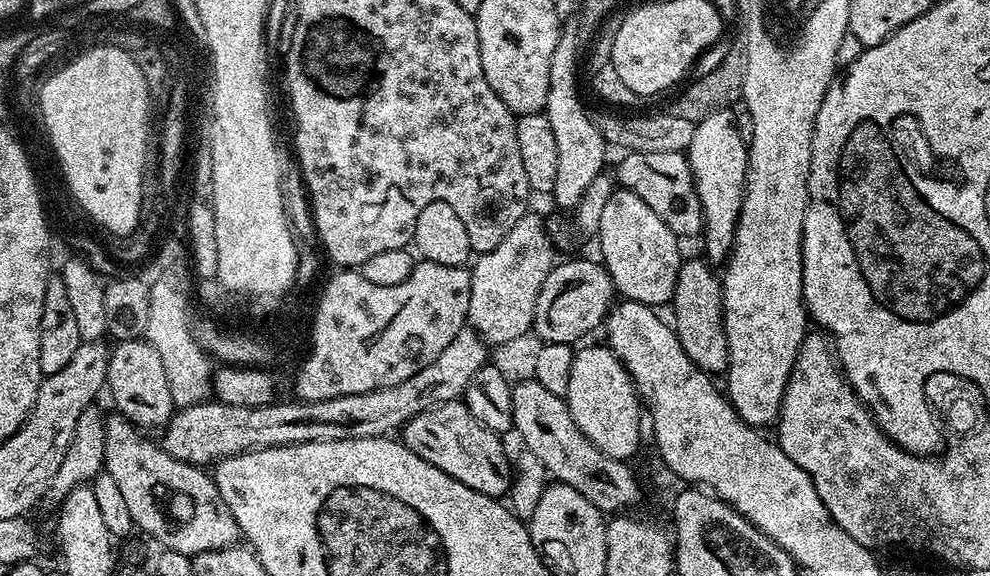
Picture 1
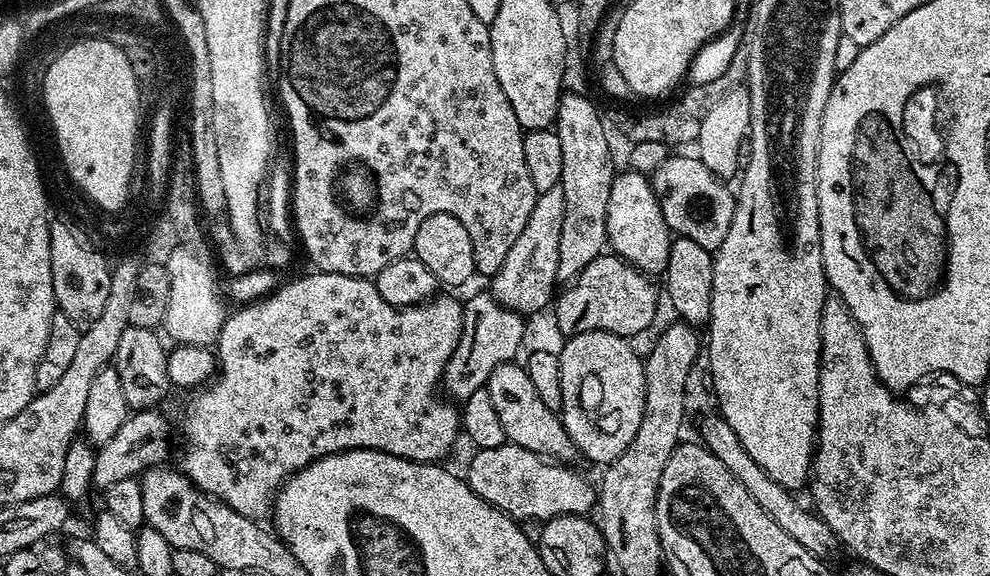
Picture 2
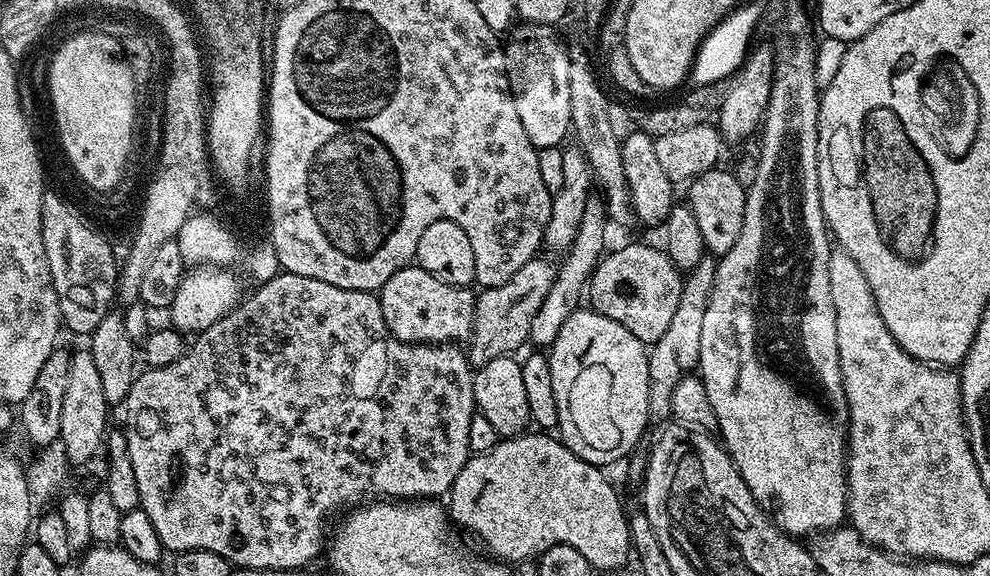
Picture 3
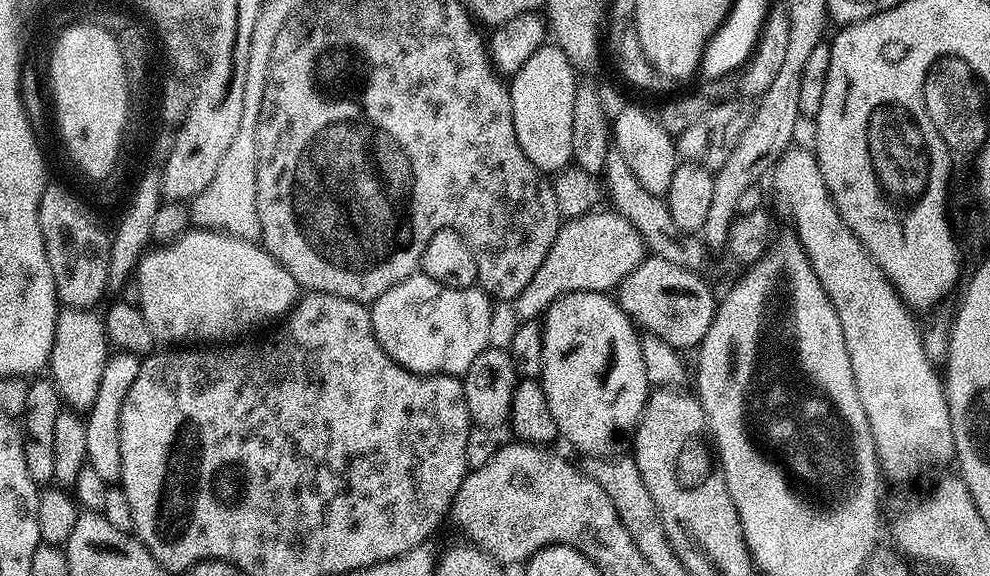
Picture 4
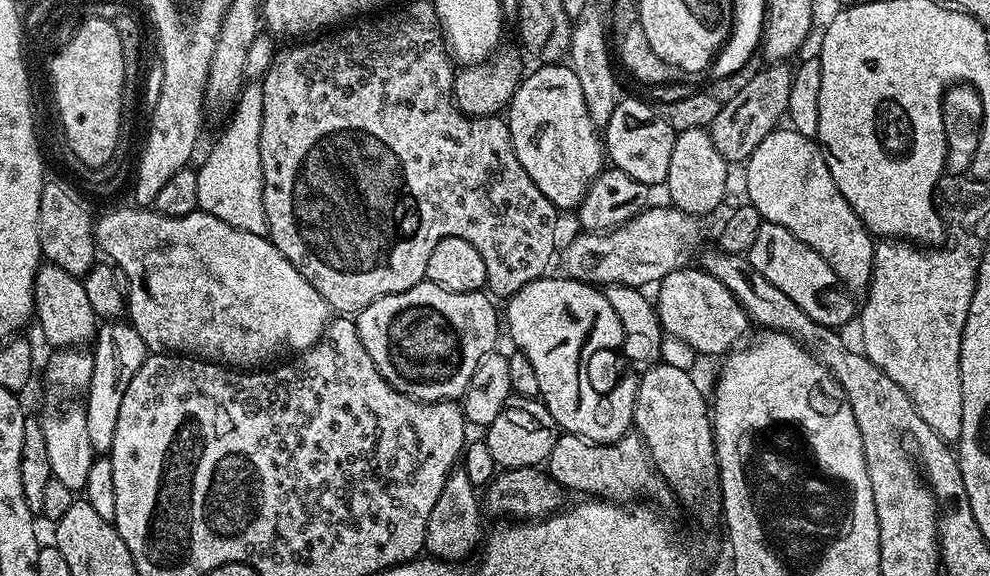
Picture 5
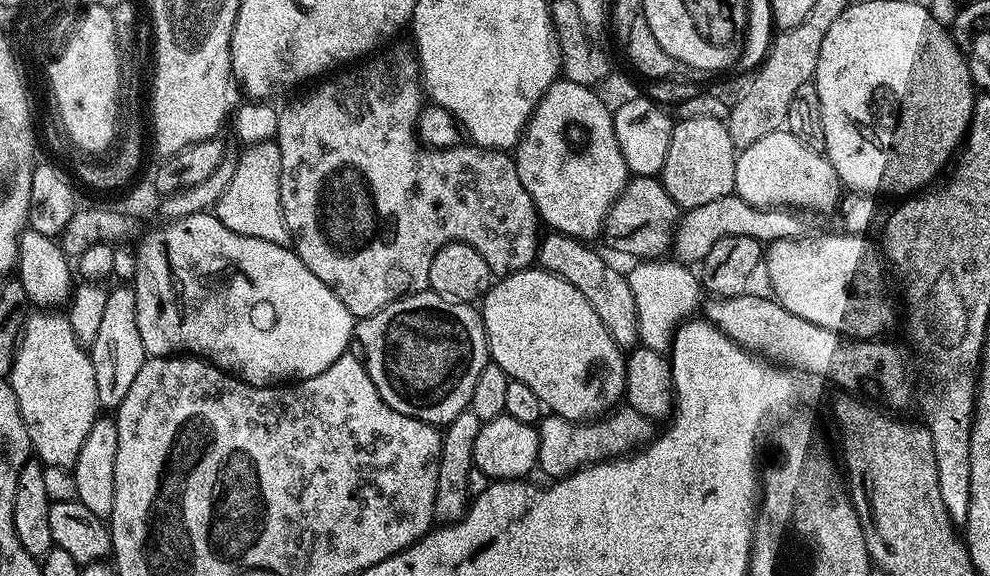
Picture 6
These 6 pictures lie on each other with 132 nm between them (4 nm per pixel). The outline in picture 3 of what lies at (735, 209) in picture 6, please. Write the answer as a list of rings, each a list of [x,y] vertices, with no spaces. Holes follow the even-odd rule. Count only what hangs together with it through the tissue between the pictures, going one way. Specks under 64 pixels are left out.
[[[540,259],[526,262],[510,282],[485,288],[477,295],[472,335],[466,341],[466,355],[473,369],[486,366],[486,362],[494,362],[494,358],[519,353],[519,348],[529,343],[530,322],[534,322],[538,306],[542,306],[546,294],[550,294],[550,286],[556,281],[557,265]]]

